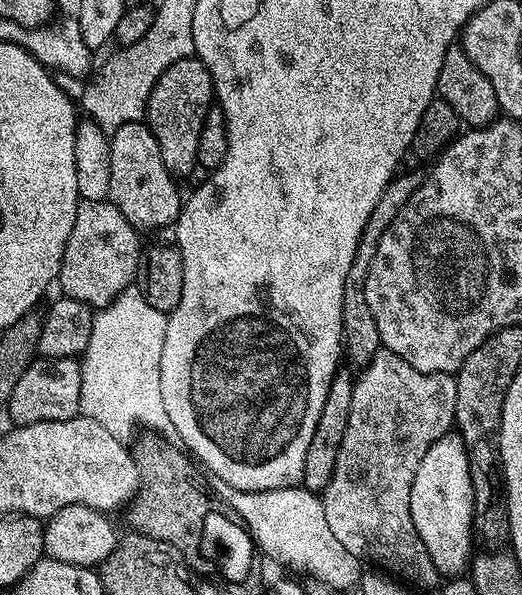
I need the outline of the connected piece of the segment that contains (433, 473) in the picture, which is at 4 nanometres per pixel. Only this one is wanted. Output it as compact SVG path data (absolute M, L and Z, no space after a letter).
M458 432L445 434L421 459L417 476L413 479L413 491L409 495L413 527L429 551L429 559L441 575L459 575L468 568L473 556L473 526L475 524L475 500L473 499L473 479L469 471L469 459L465 443Z

